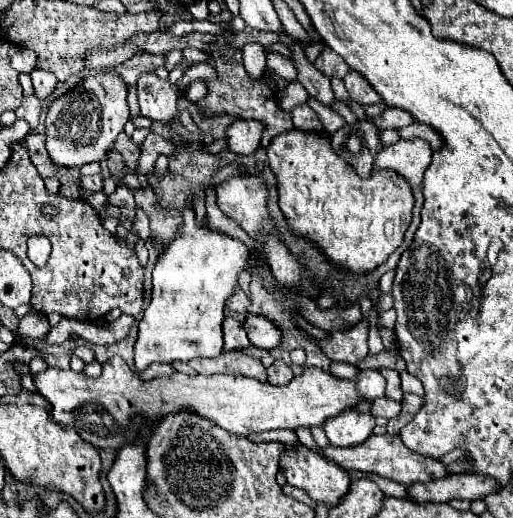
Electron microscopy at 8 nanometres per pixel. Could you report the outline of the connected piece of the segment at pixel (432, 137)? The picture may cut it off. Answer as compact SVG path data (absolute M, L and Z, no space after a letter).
M414 122L414 124L406 126L406 128L402 128L402 130L400 130L400 136L402 136L402 138L412 138L412 136L422 138L422 140L426 140L426 142L432 146L432 150L444 148L442 136L440 136L432 126L422 124L422 122Z

